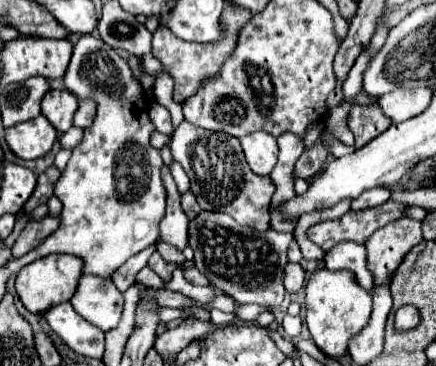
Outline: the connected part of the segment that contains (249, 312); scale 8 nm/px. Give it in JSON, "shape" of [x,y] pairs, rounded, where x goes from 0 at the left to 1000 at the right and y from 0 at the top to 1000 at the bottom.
{"shape":[[[553,833],[548,850],[544,850],[544,866],[548,866],[548,872],[562,872],[562,877],[580,877],[580,872],[589,872],[603,850],[617,850],[617,839],[594,839],[594,833]]]}

